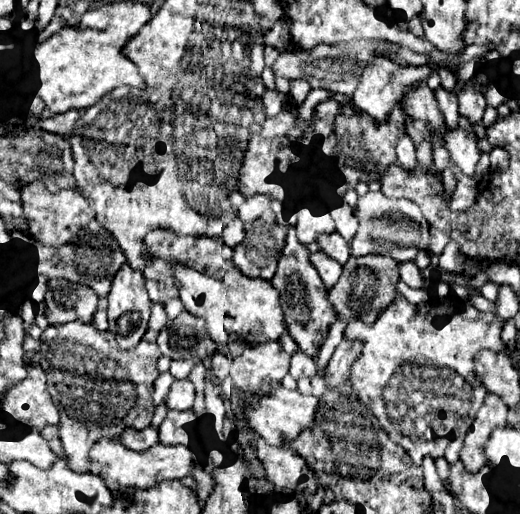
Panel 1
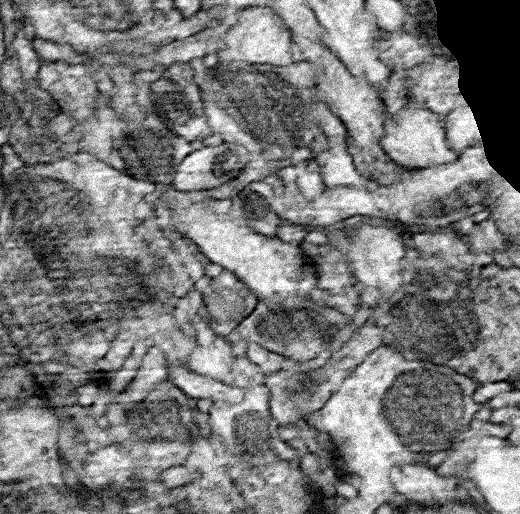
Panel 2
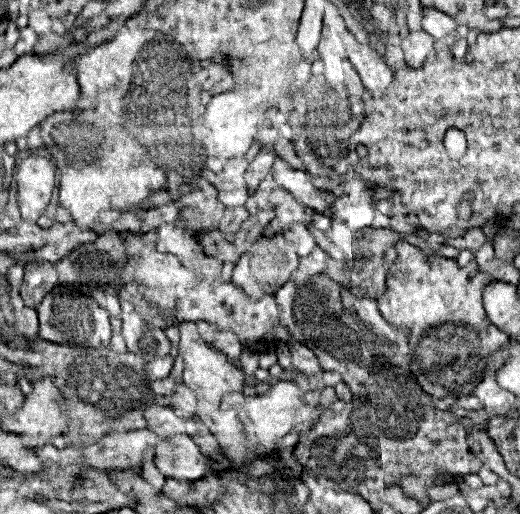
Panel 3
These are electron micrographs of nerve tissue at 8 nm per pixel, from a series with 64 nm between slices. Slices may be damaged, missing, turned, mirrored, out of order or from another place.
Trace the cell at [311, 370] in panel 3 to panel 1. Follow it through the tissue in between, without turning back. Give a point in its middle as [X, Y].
[301, 366]

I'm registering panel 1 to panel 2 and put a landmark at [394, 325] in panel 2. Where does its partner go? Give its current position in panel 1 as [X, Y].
[335, 402]

